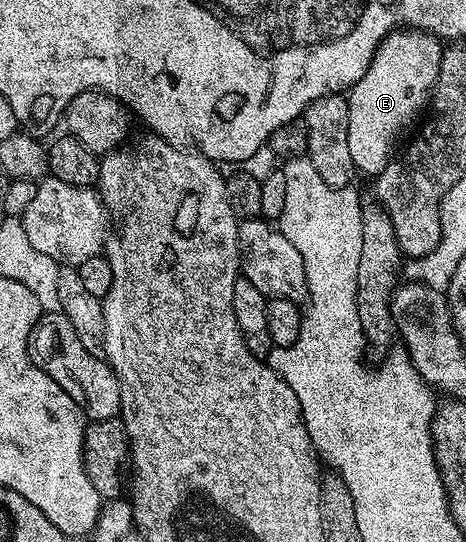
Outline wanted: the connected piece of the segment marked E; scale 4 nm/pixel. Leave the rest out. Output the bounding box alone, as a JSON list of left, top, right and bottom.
[346,28,444,175]

